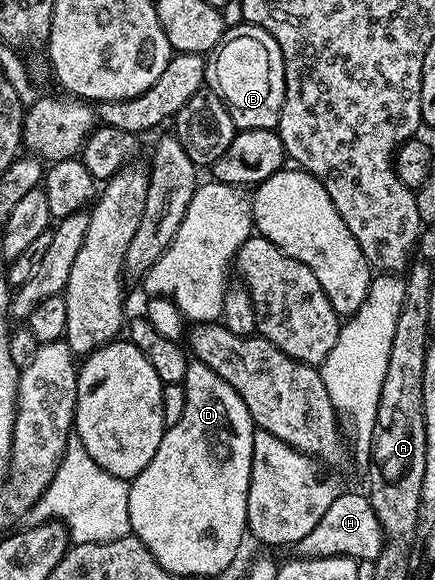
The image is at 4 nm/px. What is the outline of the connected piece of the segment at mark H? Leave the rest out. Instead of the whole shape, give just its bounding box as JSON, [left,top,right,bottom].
[294,491,386,561]

